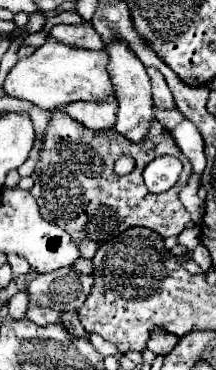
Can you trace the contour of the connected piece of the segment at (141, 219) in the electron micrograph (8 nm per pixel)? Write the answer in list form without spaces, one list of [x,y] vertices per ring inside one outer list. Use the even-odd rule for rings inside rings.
[[[56,112],[48,126],[40,160],[32,172],[34,186],[30,190],[38,202],[42,218],[64,228],[80,248],[82,258],[94,258],[104,240],[110,240],[132,226],[146,226],[164,238],[178,236],[190,224],[190,212],[182,206],[178,194],[188,184],[192,164],[180,152],[172,134],[154,120],[144,150],[140,144],[132,144],[112,128],[94,132],[92,136],[84,136],[84,130],[86,128],[80,128],[76,120],[62,112]],[[172,152],[182,162],[184,172],[174,188],[162,194],[152,194],[142,180],[142,170],[154,158]],[[120,156],[132,156],[136,160],[136,168],[126,176],[114,172],[114,162]]]

